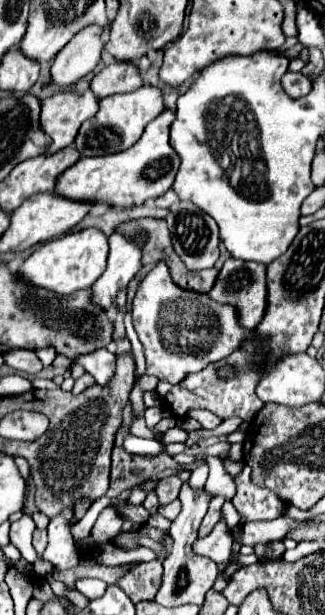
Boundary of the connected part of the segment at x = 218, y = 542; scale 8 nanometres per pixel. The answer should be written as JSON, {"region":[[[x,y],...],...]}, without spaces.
{"region":[[[218,522],[206,538],[198,538],[192,546],[194,554],[210,556],[216,564],[222,564],[230,558],[230,554],[232,554],[230,548],[232,548],[232,538],[230,538],[230,530],[224,522]]]}

